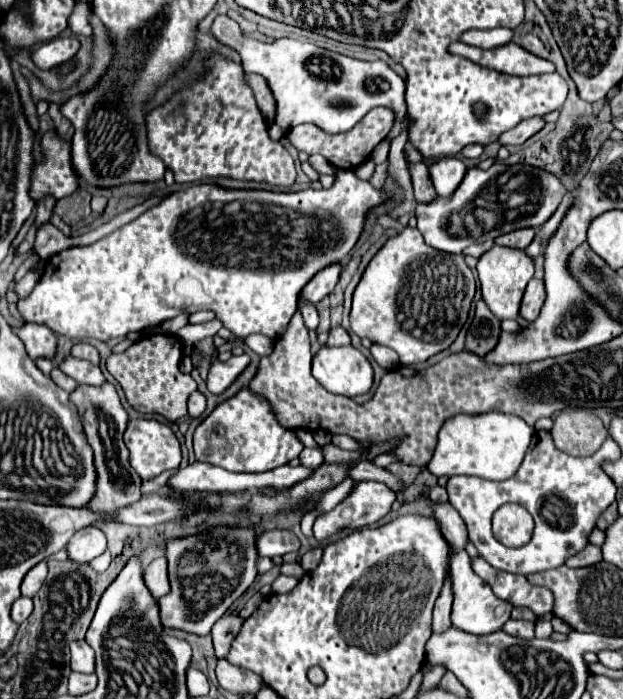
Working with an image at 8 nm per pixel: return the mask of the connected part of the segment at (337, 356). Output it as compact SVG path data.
M323 346L313 358L313 376L333 394L353 398L373 384L371 362L353 346Z

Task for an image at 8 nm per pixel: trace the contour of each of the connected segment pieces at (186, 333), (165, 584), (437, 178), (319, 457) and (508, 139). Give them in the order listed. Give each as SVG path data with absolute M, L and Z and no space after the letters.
M217 318L211 320L211 322L205 322L205 324L195 324L195 326L187 324L187 326L183 326L175 336L177 336L183 344L187 344L187 346L195 346L199 340L203 340L203 338L207 338L207 336L215 336L221 326L223 326L223 324L221 324L221 320L217 320Z
M165 556L155 558L147 568L145 568L145 576L143 576L147 590L151 592L151 596L161 598L169 592L169 580L167 580L167 560Z
M447 156L443 160L433 160L429 164L429 172L431 172L431 180L433 180L437 194L439 196L453 194L453 190L459 186L459 182L465 176L465 170L467 170L467 166L455 156Z
M303 448L299 460L301 460L301 464L303 464L305 468L315 470L315 468L323 462L323 454L321 454L321 450L317 450L317 448Z
M541 116L527 118L527 120L519 122L515 128L503 132L503 134L499 136L499 142L501 142L503 146L509 146L509 144L523 144L527 138L531 138L533 134L537 134L543 126L545 126L545 118L541 118Z

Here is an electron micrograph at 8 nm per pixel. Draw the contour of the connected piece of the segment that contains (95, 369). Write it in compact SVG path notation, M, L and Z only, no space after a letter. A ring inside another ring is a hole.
M67 356L67 360L59 368L67 376L77 380L79 384L91 384L91 386L105 384L105 376L103 376L101 368L99 366L91 366L91 362L87 362L87 360L79 360L79 358Z

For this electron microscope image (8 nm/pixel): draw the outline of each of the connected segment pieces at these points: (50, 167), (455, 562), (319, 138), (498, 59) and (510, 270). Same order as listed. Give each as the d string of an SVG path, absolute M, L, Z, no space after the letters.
M47 132L41 138L47 160L37 162L33 168L31 198L39 200L47 194L53 194L57 200L75 192L75 178L69 160L69 142L57 138L57 134Z
M465 550L457 552L451 556L451 568L449 574L453 578L453 612L451 612L451 622L455 628L469 632L469 634L491 634L501 630L501 626L509 620L513 606L507 604L507 600L497 598L491 592L491 586L487 586L471 568L471 558Z
M385 107L373 108L371 112L367 112L363 116L363 120L351 128L351 132L341 132L341 134L327 134L319 128L315 128L315 124L299 124L295 128L291 128L287 132L291 144L297 148L297 150L303 150L305 154L321 154L327 158L327 162L337 168L343 168L343 170L353 170L357 168L359 164L363 164L363 160L369 158L371 150L385 138L390 132L394 123L393 111Z
M453 42L449 46L451 54L465 56L481 66L487 66L497 72L507 72L515 76L531 76L531 74L541 74L541 72L555 72L555 64L531 54L519 44L505 44L499 48L475 48L463 42Z
M493 246L489 252L485 252L479 258L477 272L479 272L481 290L483 290L483 300L489 306L489 310L499 320L507 320L507 318L517 320L523 292L527 288L527 282L533 278L533 260L523 250L505 248L505 246Z

